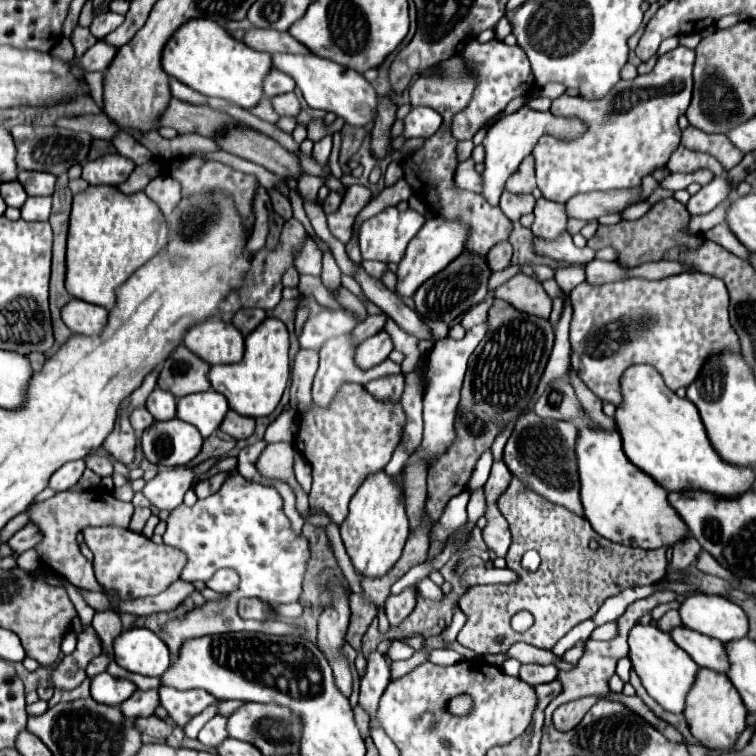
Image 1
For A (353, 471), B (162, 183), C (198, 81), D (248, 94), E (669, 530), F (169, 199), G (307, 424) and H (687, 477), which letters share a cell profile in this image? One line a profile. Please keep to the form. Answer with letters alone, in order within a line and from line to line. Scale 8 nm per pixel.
A G
B F
C D
E
H

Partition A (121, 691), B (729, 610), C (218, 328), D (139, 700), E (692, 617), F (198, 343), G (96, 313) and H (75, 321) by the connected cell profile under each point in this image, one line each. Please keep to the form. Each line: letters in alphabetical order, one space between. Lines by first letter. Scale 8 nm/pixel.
A
B E
C F
D
G H

